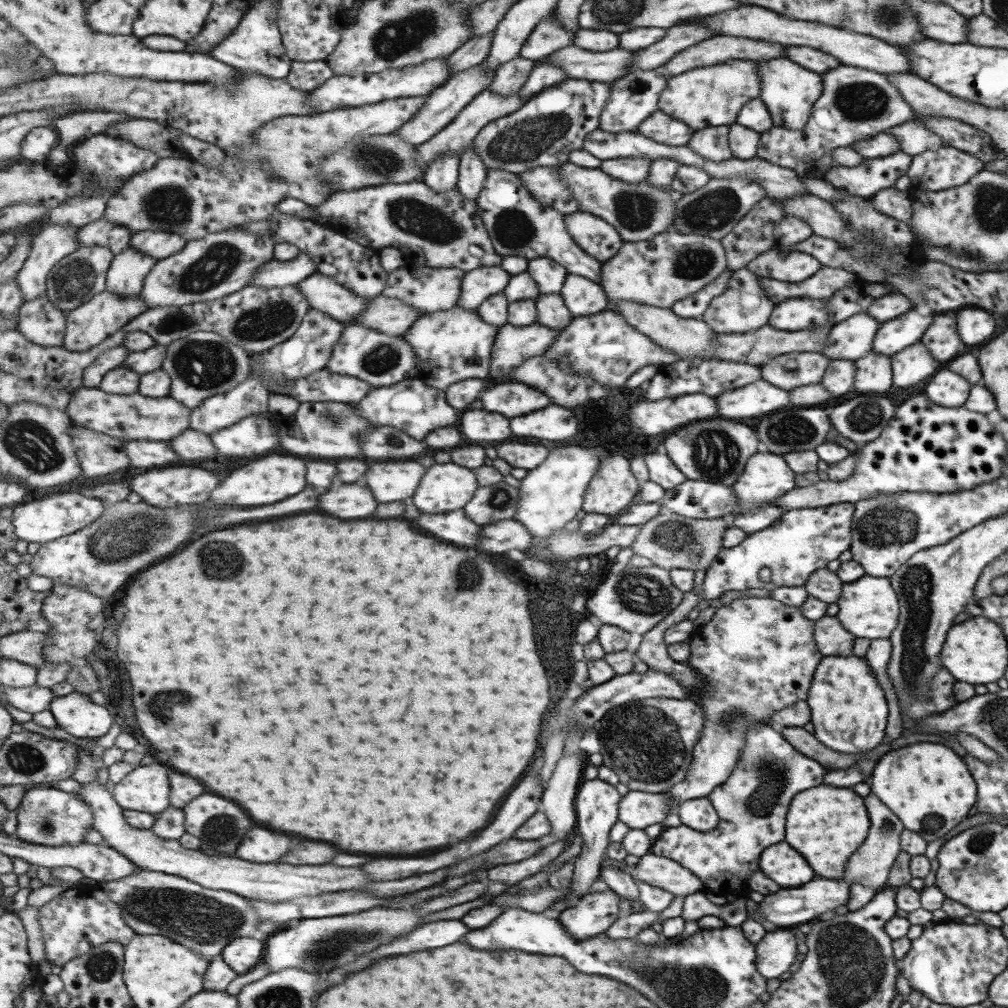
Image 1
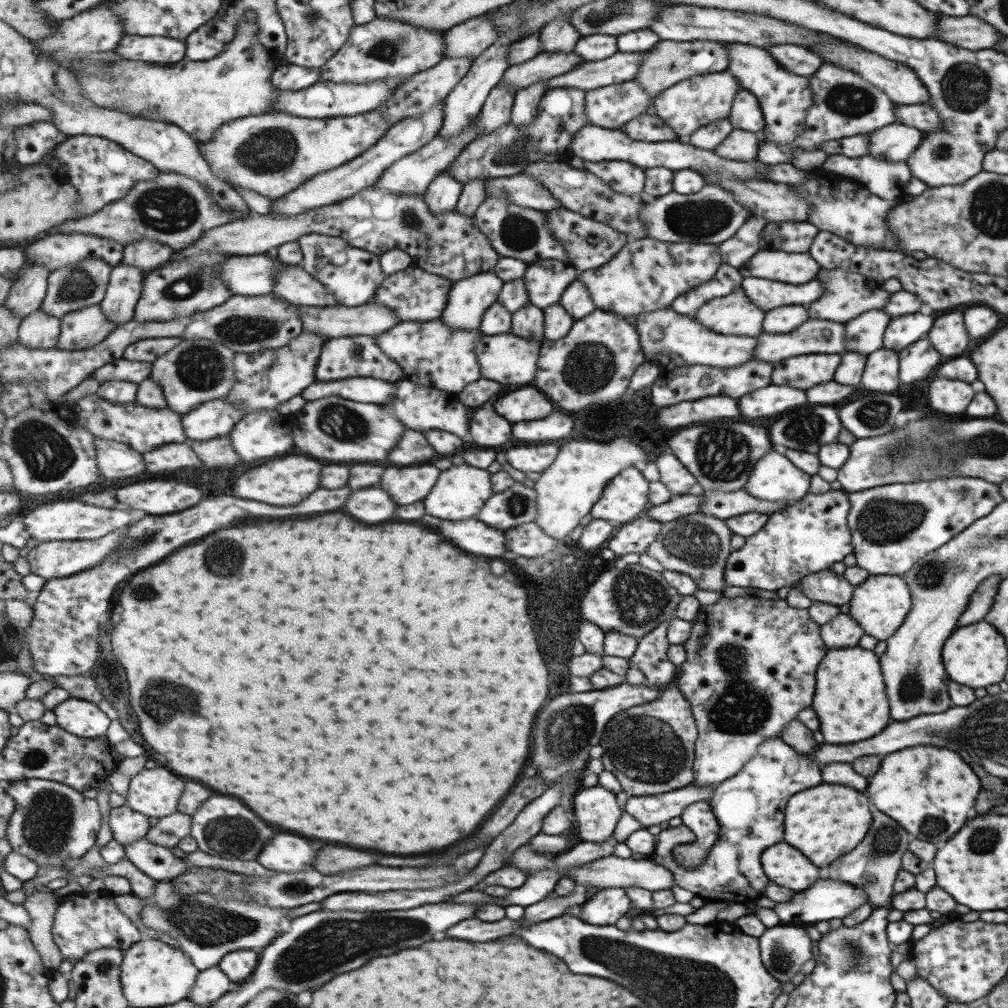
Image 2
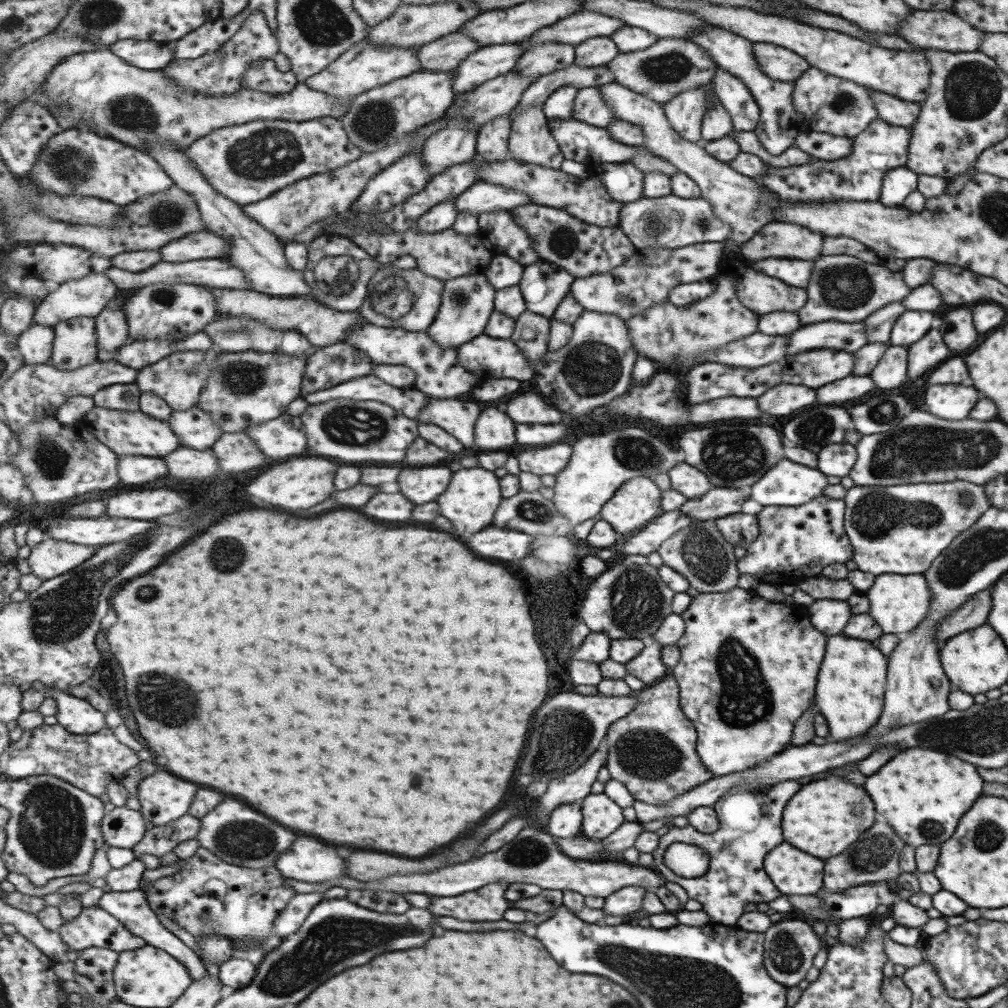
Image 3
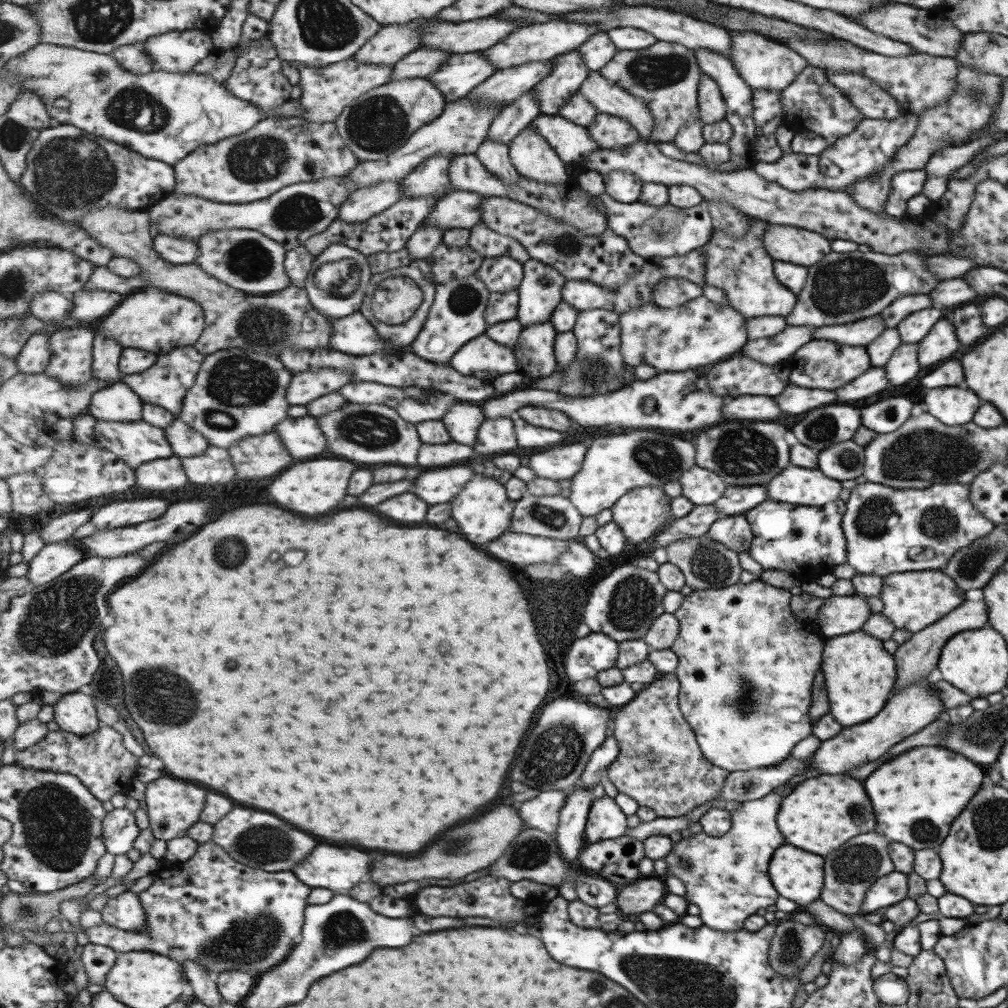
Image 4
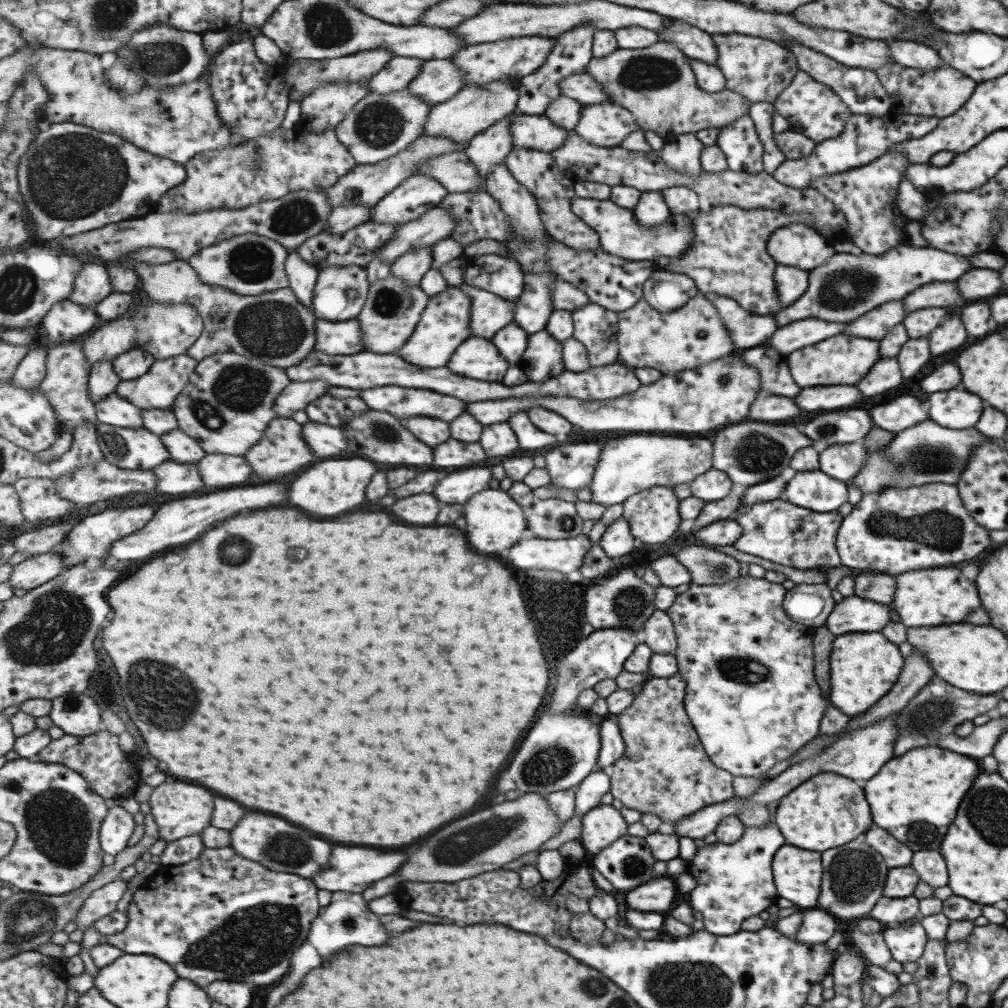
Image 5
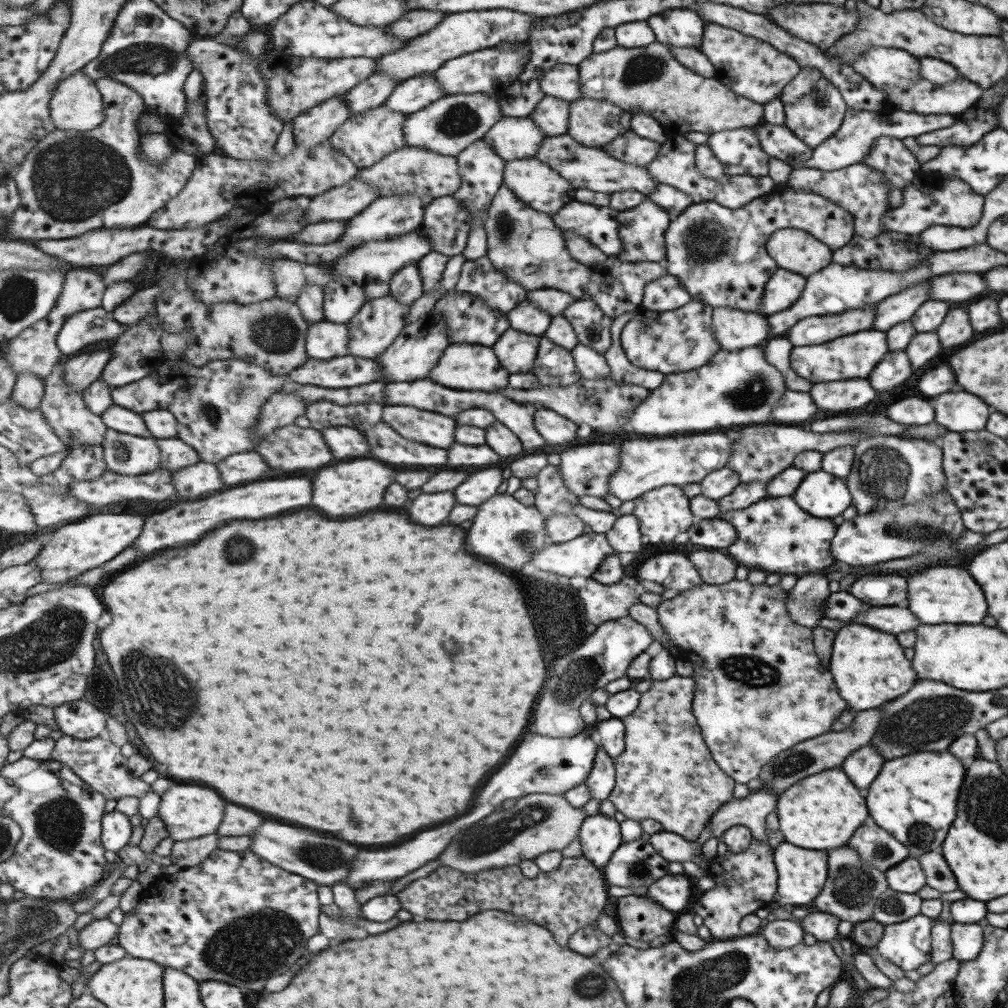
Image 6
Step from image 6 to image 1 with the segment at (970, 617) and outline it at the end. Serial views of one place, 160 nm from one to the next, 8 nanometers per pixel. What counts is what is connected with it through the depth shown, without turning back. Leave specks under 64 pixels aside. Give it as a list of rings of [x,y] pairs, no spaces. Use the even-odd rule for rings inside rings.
[[[864,574],[853,582],[842,583],[841,594],[835,604],[839,608],[835,617],[855,638],[888,638],[898,621],[897,596],[888,577],[875,578]]]

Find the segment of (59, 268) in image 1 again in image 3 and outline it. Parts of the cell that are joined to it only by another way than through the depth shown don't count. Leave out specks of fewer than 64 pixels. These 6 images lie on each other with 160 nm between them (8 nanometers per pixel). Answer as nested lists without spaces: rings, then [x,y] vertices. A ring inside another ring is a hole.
[[[92,273],[85,279],[75,279],[64,282],[57,290],[51,291],[41,302],[34,314],[34,322],[43,326],[55,326],[61,321],[88,316],[96,318],[105,307],[118,295],[118,286],[111,281],[106,273]]]

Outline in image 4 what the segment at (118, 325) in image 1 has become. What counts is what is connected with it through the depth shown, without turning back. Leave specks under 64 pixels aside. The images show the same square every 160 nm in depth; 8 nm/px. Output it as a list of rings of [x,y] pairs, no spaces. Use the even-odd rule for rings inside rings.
[[[63,326],[53,333],[51,338],[52,360],[46,375],[57,378],[63,384],[88,384],[93,376],[94,338],[96,330],[87,327]]]

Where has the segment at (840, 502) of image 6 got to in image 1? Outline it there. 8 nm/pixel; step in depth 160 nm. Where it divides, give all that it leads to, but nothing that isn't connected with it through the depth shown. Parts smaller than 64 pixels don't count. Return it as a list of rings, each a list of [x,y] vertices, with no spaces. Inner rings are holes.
[[[765,450],[753,454],[749,466],[744,466],[737,482],[730,487],[737,498],[737,511],[726,518],[748,511],[751,505],[766,504],[783,496],[795,487],[794,478],[794,472],[789,470],[782,455]]]

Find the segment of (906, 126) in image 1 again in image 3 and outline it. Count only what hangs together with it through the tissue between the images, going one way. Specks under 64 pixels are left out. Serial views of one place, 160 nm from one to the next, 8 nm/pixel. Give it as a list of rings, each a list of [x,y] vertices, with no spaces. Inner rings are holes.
[[[876,119],[851,139],[849,154],[843,158],[832,161],[814,159],[799,166],[772,167],[768,165],[757,181],[779,199],[792,203],[875,202],[879,198],[881,181],[885,172],[904,166],[907,160],[910,130],[907,127],[889,125]]]

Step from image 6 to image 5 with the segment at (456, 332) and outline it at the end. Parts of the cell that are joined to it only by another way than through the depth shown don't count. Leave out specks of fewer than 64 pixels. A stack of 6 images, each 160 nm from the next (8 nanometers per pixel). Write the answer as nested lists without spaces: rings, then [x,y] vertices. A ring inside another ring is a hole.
[[[463,284],[462,289],[472,300],[472,336],[479,336],[492,340],[507,325],[514,322],[516,303],[505,300],[493,291],[483,290],[481,287]]]

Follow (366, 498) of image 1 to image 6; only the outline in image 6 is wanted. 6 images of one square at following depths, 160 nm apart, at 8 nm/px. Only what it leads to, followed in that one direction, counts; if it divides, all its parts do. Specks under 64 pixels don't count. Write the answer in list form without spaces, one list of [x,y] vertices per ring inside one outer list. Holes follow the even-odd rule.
[[[453,492],[423,494],[411,504],[409,516],[413,518],[413,522],[421,522],[423,526],[437,526],[449,518],[455,504],[457,500]]]

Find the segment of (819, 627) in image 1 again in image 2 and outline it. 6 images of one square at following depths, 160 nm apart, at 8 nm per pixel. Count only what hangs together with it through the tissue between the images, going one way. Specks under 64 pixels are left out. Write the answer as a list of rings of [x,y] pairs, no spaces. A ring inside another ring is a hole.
[[[839,613],[829,622],[820,625],[820,637],[827,650],[855,646],[863,634],[863,629],[847,613]]]

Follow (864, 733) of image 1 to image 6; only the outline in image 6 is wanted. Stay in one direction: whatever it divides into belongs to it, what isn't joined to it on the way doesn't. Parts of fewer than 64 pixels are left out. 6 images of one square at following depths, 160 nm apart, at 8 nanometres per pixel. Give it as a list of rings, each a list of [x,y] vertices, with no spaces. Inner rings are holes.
[[[849,624],[836,630],[827,669],[837,684],[839,696],[855,712],[867,711],[904,695],[918,679],[893,634],[861,624]]]

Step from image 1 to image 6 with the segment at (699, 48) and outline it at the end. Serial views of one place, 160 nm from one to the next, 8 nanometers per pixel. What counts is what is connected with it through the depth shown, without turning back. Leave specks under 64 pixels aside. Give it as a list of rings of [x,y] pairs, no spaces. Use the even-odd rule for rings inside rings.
[[[659,41],[642,48],[617,47],[587,58],[581,65],[583,98],[613,101],[626,111],[641,111],[654,116],[664,130],[680,133],[721,132],[754,127],[762,122],[764,105],[733,92],[718,78],[702,77],[679,63],[671,48]]]

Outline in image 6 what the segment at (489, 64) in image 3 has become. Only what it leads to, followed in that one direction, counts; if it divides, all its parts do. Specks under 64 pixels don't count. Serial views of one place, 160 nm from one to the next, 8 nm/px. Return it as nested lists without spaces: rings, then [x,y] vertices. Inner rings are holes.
[[[425,72],[398,84],[386,102],[389,110],[413,114],[447,95],[437,80],[436,72]]]

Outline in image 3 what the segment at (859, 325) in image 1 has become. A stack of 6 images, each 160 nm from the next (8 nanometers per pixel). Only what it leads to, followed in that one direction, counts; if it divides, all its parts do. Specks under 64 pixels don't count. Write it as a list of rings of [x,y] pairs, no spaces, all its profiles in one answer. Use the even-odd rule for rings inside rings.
[[[891,302],[871,316],[861,320],[864,324],[864,333],[869,343],[887,343],[893,323],[905,312],[905,307],[899,302]]]

